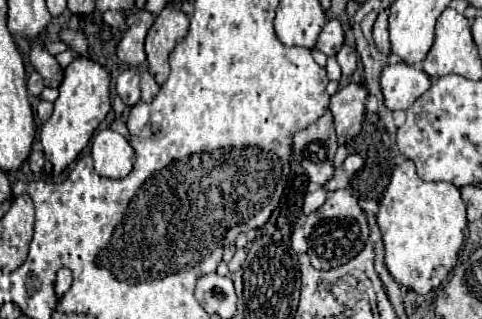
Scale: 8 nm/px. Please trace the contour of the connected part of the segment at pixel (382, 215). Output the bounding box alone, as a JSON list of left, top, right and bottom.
[376,161,466,295]

